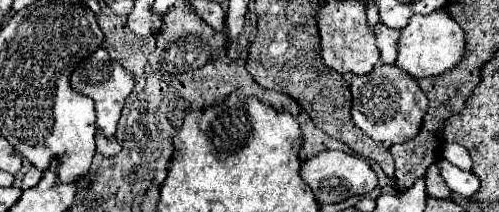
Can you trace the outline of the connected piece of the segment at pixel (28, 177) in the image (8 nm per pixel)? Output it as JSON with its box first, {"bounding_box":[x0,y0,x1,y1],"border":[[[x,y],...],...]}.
{"bounding_box":[22,166,42,190],"border":[[[32,166],[32,168],[24,174],[24,178],[22,178],[22,190],[36,186],[36,184],[40,182],[40,178],[42,178],[42,170],[36,168],[36,166]]]}

